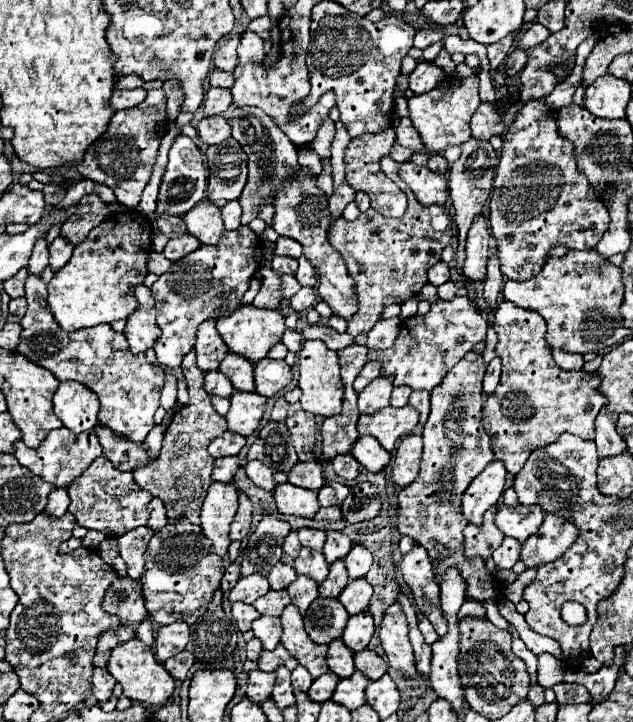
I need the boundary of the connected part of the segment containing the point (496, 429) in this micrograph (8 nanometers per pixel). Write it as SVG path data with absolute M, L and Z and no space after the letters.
M505 300L495 312L493 328L499 338L495 350L503 360L503 374L497 390L483 406L481 424L491 438L495 460L505 462L507 472L515 476L531 450L555 442L563 432L593 440L595 416L607 400L595 392L597 378L593 374L583 370L565 372L555 366L551 348L545 342L545 318Z

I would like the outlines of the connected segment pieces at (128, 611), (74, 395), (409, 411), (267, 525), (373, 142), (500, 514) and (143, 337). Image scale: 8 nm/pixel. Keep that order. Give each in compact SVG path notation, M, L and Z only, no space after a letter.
M117 576L113 586L105 592L101 606L107 614L115 614L127 624L141 624L147 618L141 582L135 578Z
M67 380L61 382L55 396L53 396L55 416L63 422L65 428L71 432L85 432L97 426L97 412L99 412L99 398L87 386Z
M389 406L371 416L359 416L357 430L359 434L375 436L387 452L393 452L395 442L401 436L413 432L417 422L419 422L419 412L413 406L403 406L403 408Z
M265 514L243 548L241 560L241 576L247 574L263 574L267 576L273 564L281 558L283 540L291 532L289 522L275 518L273 514Z
M389 128L381 134L363 134L361 138L351 140L349 148L345 150L345 168L347 168L347 182L355 190L363 190L371 198L371 208L389 218L401 218L407 210L407 196L401 192L379 168L379 160L389 154L391 146L395 144L395 130Z
M495 506L495 524L505 534L519 542L525 542L543 522L541 506Z
M143 284L137 286L135 296L139 298L139 308L127 318L127 326L123 334L127 336L129 350L133 354L147 352L157 342L157 336L161 336L161 328L155 322L155 300L151 296L151 290Z

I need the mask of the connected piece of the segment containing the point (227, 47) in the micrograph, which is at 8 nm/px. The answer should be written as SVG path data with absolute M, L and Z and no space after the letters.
M231 36L231 38L225 38L219 48L215 50L215 56L213 56L213 64L219 68L219 70L227 70L227 72L233 72L235 66L239 64L237 62L237 46L239 46L239 40L241 36Z

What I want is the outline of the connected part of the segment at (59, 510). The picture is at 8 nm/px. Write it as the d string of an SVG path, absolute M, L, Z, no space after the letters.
M55 488L51 490L49 494L49 502L45 506L45 514L49 514L51 518L57 518L57 516L63 516L69 508L69 494L65 488Z

